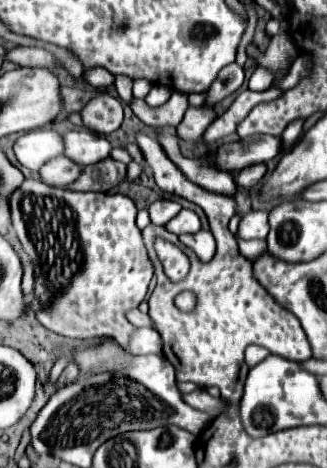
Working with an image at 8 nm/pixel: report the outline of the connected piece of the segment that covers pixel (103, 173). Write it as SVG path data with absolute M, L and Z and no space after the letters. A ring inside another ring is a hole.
M107 157L99 163L87 165L79 181L75 181L75 185L71 185L69 189L71 191L109 191L121 181L125 181L125 177L127 177L127 165Z

